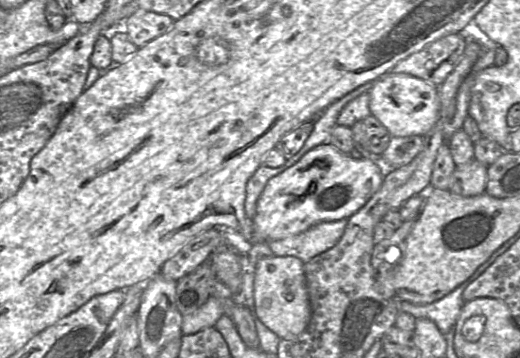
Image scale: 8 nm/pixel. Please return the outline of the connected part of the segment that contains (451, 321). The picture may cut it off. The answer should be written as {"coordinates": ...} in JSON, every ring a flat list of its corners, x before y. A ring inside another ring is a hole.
{"coordinates":[[469,282,459,285,445,297,430,304,415,305,400,301,399,312,411,314,416,319,427,318,436,324,443,335,446,335,454,328,462,307,466,303,462,294,468,285]]}

